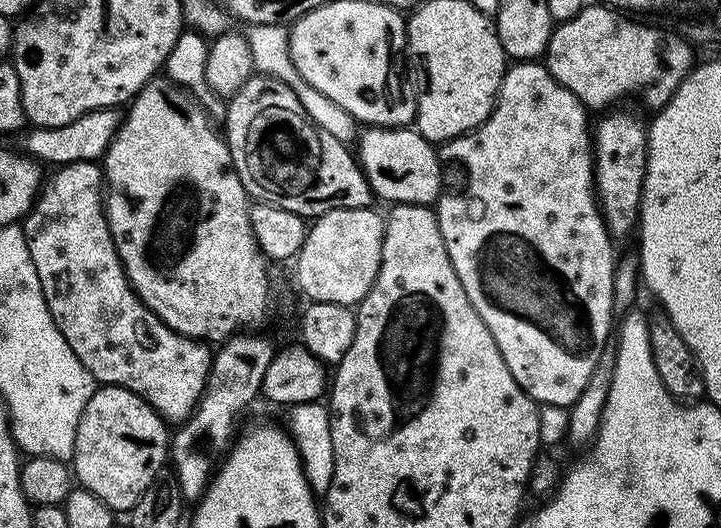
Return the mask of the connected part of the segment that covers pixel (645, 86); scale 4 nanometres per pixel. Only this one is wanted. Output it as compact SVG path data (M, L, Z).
M597 2L597 4L589 3L574 18L557 23L553 27L546 53L548 73L562 87L573 92L585 109L608 110L619 105L616 103L627 92L640 92L641 98L652 107L652 110L659 110L672 99L680 83L688 77L688 73L694 67L692 61L694 49L682 37L676 36L672 30L665 31L660 26L651 28L648 24L635 24L627 18L629 18L627 15L608 7L603 2Z

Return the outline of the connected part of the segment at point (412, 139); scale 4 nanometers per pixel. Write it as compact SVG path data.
M368 126L363 129L360 136L360 152L358 151L358 163L363 171L367 187L372 187L376 196L384 200L392 200L393 205L397 204L426 204L435 205L442 195L445 187L444 176L440 173L442 161L437 149L415 127L401 126L398 128L381 128L379 126Z

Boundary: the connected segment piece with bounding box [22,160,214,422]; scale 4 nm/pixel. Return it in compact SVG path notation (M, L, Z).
M75 160L72 164L57 167L53 172L56 173L53 174L52 181L49 179L41 187L39 195L32 203L32 208L23 216L22 227L26 238L26 246L30 250L30 258L34 258L34 270L38 270L38 282L42 282L46 306L50 310L62 338L66 338L70 350L74 350L78 362L82 362L82 366L86 366L86 370L92 375L92 379L97 385L116 384L119 388L128 388L131 392L136 392L156 413L163 416L165 421L183 422L187 420L199 404L204 393L204 387L208 384L208 375L212 369L213 349L205 341L192 340L189 336L178 334L173 328L166 326L141 302L140 297L132 289L132 284L128 281L128 276L124 272L120 256L116 253L116 244L112 240L112 235L108 229L108 218L104 214L106 185L103 167L95 160Z

